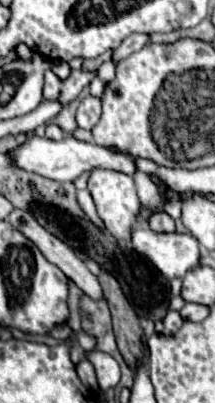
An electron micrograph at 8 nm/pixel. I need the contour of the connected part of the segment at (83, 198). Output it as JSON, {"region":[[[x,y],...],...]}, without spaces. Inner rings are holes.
{"region":[[[77,190],[77,202],[79,202],[81,210],[85,212],[85,216],[87,216],[103,234],[107,234],[107,232],[105,232],[105,226],[103,226],[103,222],[101,222],[101,218],[97,216],[97,210],[95,210],[95,204],[93,204],[93,198],[91,198],[89,190]]]}

